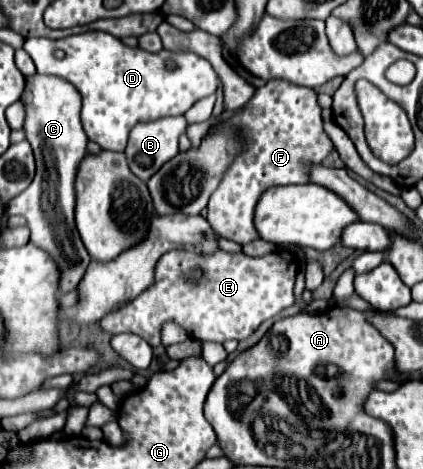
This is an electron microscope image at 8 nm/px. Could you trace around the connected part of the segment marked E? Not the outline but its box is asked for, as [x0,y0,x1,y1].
[101,251,299,347]

